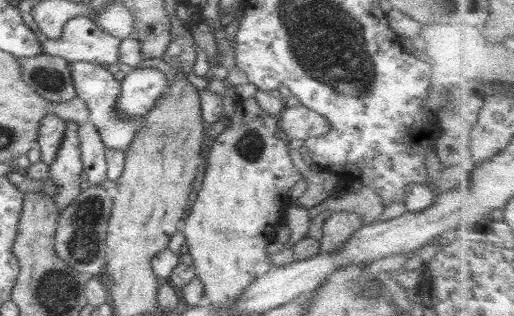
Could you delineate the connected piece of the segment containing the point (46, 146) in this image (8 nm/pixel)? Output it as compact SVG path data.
M54 113L46 115L41 120L37 138L37 146L41 152L40 161L45 162L48 166L54 162L65 130L65 122Z

